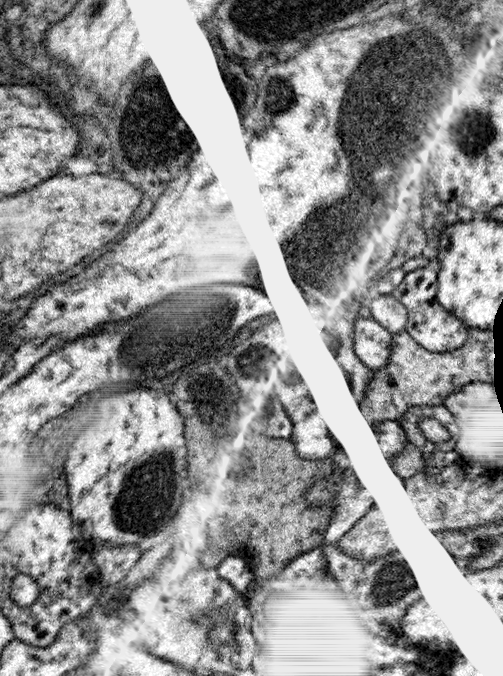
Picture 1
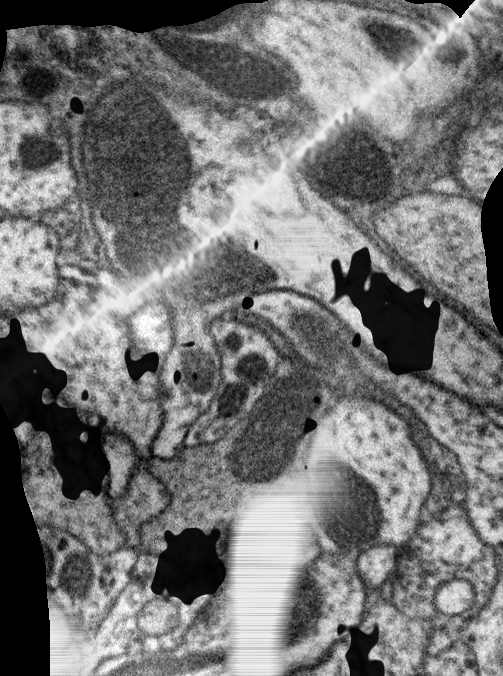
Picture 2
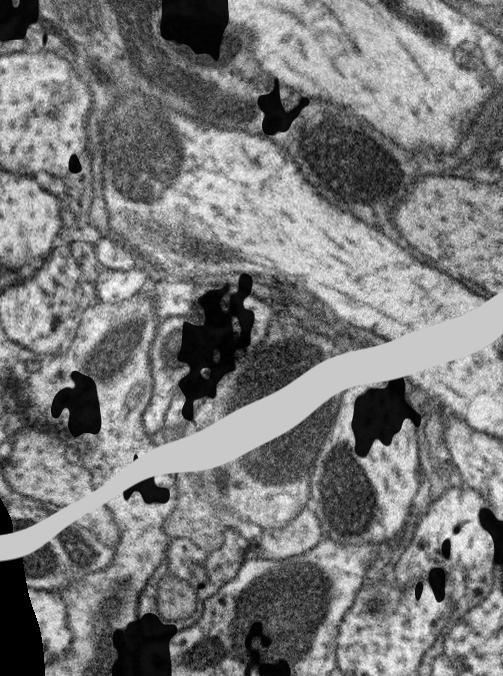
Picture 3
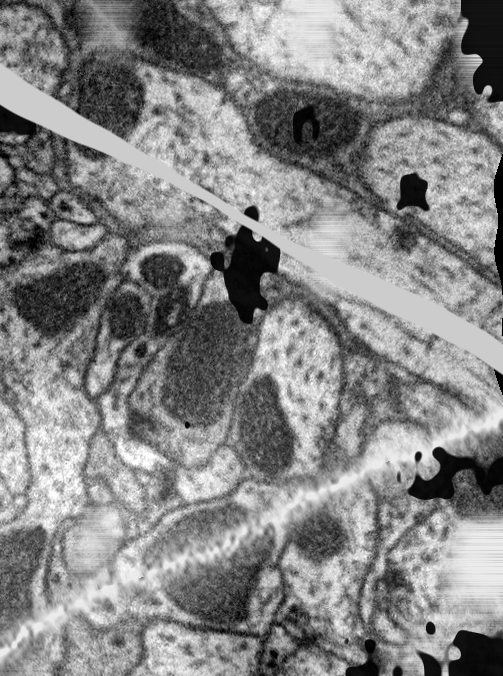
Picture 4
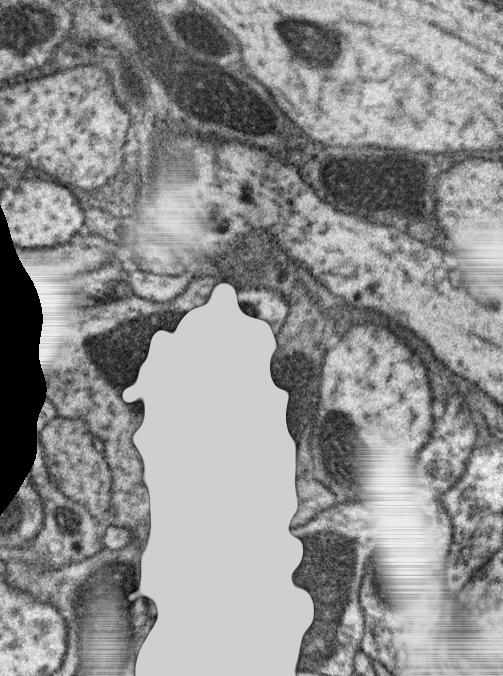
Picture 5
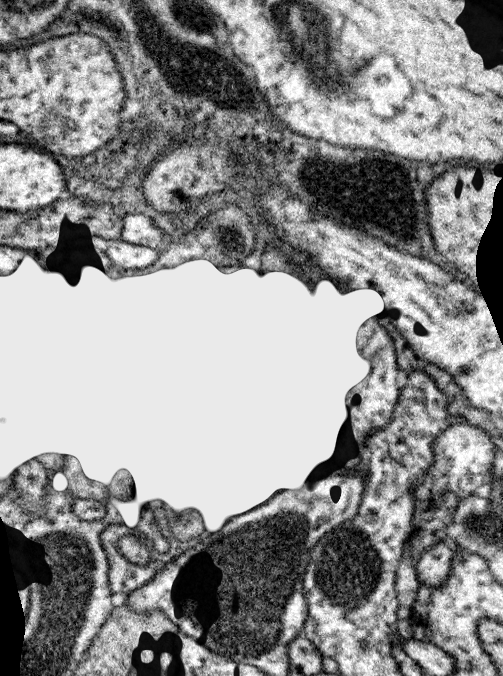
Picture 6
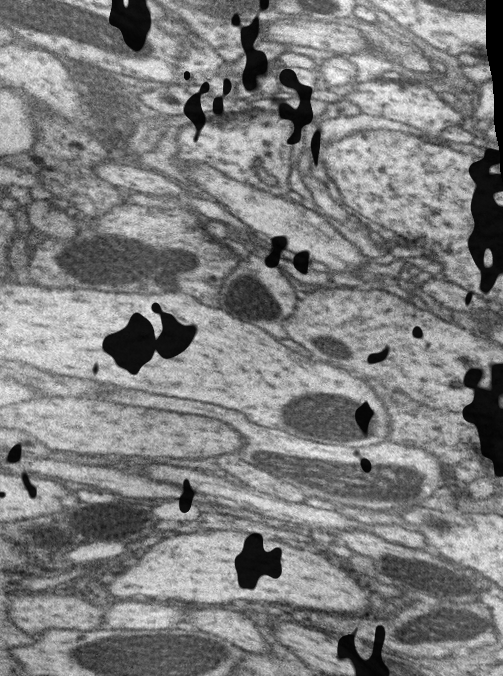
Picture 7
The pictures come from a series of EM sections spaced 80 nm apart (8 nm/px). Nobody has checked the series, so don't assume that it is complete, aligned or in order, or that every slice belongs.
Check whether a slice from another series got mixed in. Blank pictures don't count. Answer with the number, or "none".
7

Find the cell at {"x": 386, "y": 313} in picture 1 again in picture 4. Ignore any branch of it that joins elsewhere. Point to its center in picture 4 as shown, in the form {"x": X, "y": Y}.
{"x": 66, "y": 235}

